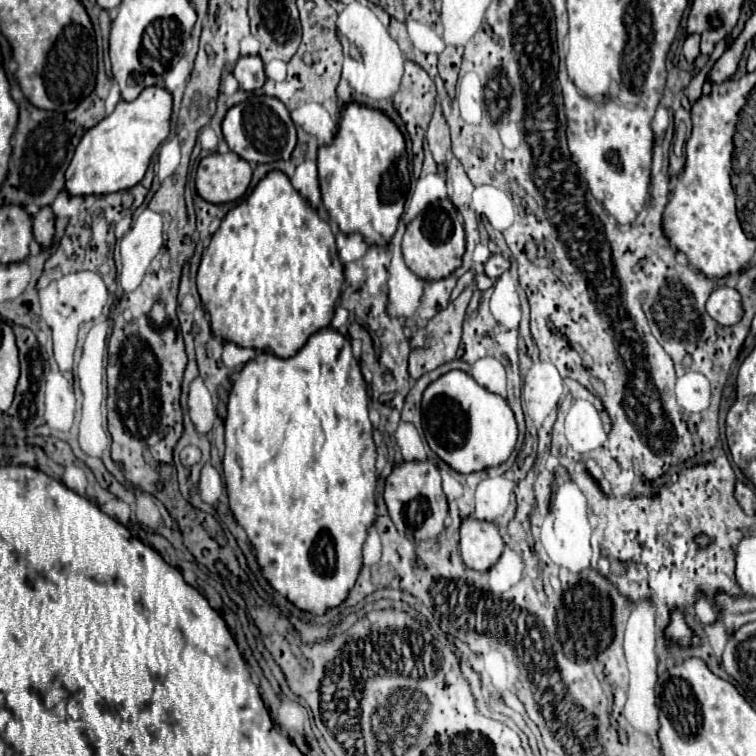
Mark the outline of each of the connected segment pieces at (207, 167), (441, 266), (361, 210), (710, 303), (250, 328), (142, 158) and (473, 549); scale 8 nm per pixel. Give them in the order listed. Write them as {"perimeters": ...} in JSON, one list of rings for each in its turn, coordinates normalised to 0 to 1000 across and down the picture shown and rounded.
{"perimeters":[[[[279,202],[266,210],[258,231],[261,255],[276,269],[303,269],[324,258],[332,242],[332,221],[313,202]]],[[[578,266],[554,282],[533,311],[533,340],[538,353],[562,372],[575,372],[597,364],[610,351],[610,337],[615,332],[615,306],[604,276],[597,266]]],[[[462,136],[443,184],[422,194],[419,218],[427,271],[448,306],[475,308],[485,324],[515,324],[541,253],[536,184],[525,165],[504,147]]],[[[948,380],[935,396],[933,409],[954,430],[972,430],[983,417],[980,393],[975,382],[964,382],[964,380]]],[[[358,226],[343,239],[324,269],[316,269],[298,284],[276,327],[269,332],[261,361],[261,382],[271,411],[279,417],[282,443],[374,475],[388,472],[414,440],[435,433],[454,372],[454,351],[438,300],[422,290],[419,279],[409,274],[372,226]]],[[[213,112],[189,118],[179,134],[160,134],[144,155],[120,168],[104,187],[86,229],[89,255],[142,258],[181,245],[197,221],[200,205],[226,173],[226,142],[229,128]]],[[[618,684],[610,692],[610,737],[628,755],[647,755],[665,731],[665,713],[657,694]]]]}

